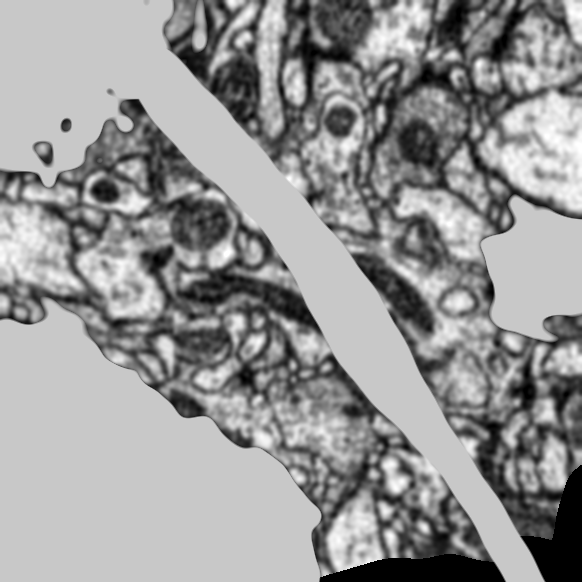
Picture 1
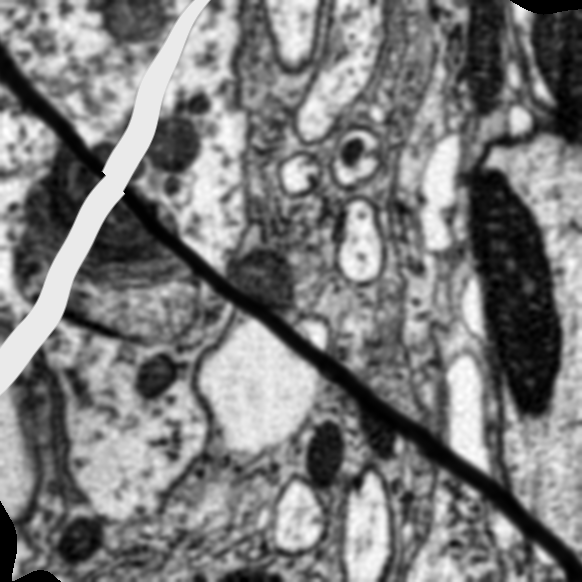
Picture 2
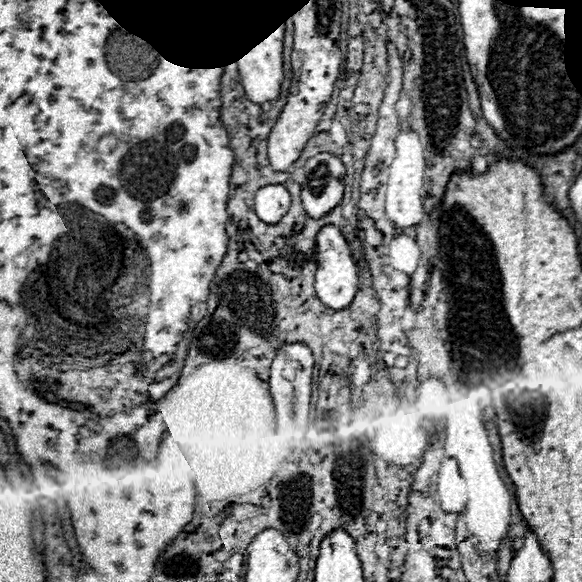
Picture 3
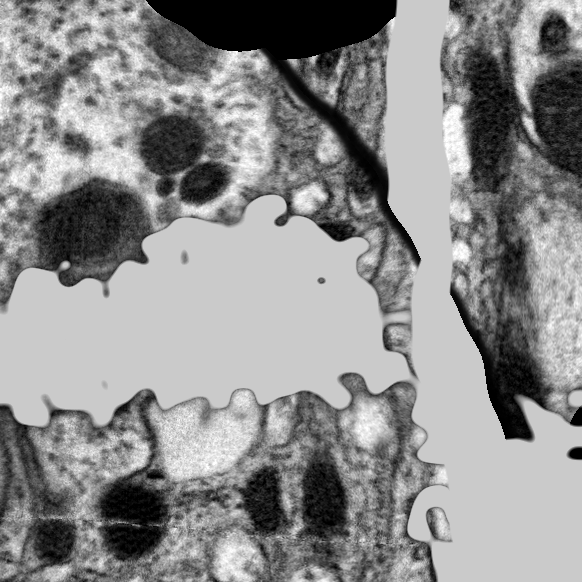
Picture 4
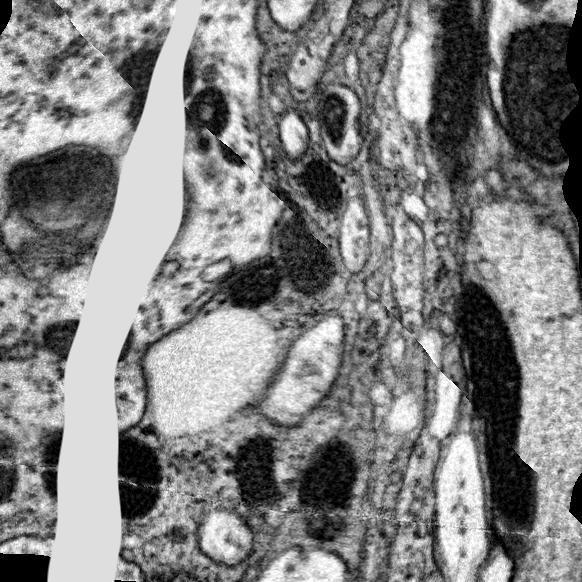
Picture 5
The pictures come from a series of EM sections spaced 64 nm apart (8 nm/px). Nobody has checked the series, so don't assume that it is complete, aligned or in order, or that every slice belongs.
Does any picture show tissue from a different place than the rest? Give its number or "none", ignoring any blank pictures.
1

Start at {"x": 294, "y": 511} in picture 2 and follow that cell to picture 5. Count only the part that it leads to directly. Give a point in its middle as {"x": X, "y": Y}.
{"x": 223, "y": 539}

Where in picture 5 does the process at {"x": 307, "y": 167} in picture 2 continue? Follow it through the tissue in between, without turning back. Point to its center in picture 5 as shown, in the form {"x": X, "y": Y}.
{"x": 295, "y": 135}

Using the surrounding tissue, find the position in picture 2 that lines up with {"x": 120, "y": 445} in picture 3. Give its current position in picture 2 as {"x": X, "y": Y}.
{"x": 158, "y": 365}

